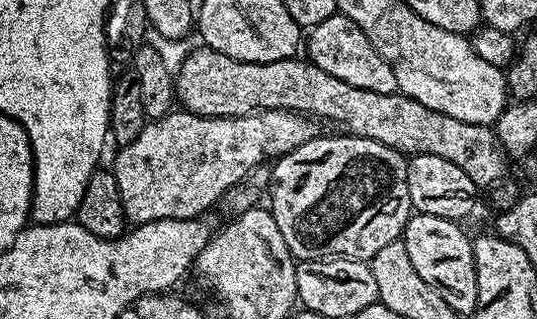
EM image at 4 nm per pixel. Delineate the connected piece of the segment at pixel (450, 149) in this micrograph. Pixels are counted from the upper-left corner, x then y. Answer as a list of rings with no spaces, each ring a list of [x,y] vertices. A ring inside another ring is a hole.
[[[201,45],[190,50],[185,63],[175,75],[175,99],[184,110],[192,115],[251,115],[258,111],[297,111],[314,120],[330,119],[338,123],[338,128],[348,134],[358,135],[361,139],[379,141],[391,149],[400,151],[406,157],[430,155],[443,157],[443,161],[451,161],[475,181],[478,189],[489,189],[506,178],[505,162],[507,156],[501,150],[497,135],[492,126],[471,125],[467,121],[455,121],[455,117],[447,117],[447,113],[435,113],[435,109],[427,109],[427,105],[419,105],[411,97],[400,93],[380,94],[366,89],[357,89],[339,81],[337,77],[325,73],[305,57],[294,57],[283,61],[267,61],[266,63],[244,63],[235,61],[215,49]]]

